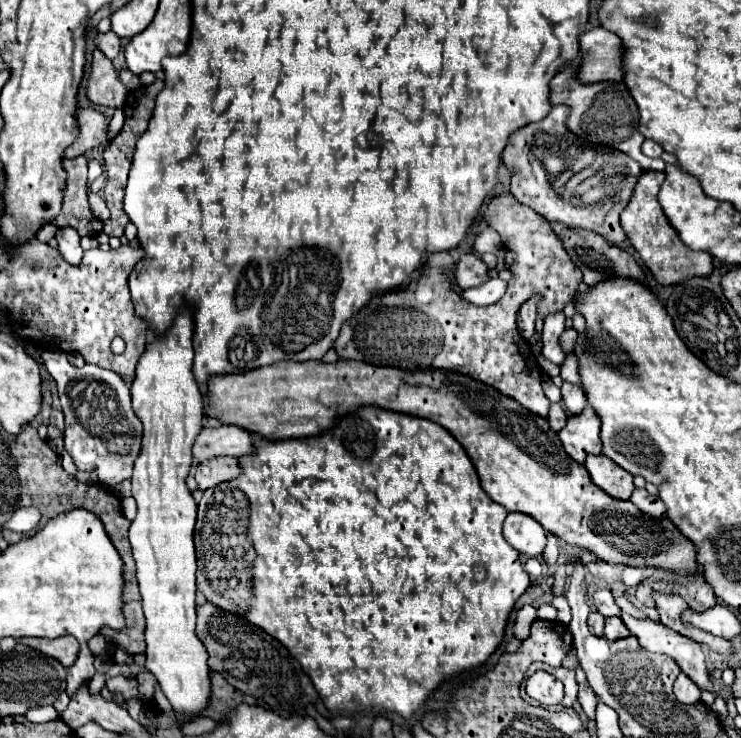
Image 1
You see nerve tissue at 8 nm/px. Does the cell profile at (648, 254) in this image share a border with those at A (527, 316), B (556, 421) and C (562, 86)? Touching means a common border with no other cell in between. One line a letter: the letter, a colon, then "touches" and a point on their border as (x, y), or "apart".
A: apart
B: apart
C: touches (653, 170)

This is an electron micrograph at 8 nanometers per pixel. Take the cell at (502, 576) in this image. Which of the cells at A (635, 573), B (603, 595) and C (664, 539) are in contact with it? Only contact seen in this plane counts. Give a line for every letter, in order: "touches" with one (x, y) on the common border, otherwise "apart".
A: apart
B: apart
C: touches (406, 414)

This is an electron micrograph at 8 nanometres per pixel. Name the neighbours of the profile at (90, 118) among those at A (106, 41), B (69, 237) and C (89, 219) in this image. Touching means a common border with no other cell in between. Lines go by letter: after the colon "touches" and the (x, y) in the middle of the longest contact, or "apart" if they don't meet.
A: apart
B: apart
C: touches (74, 158)

